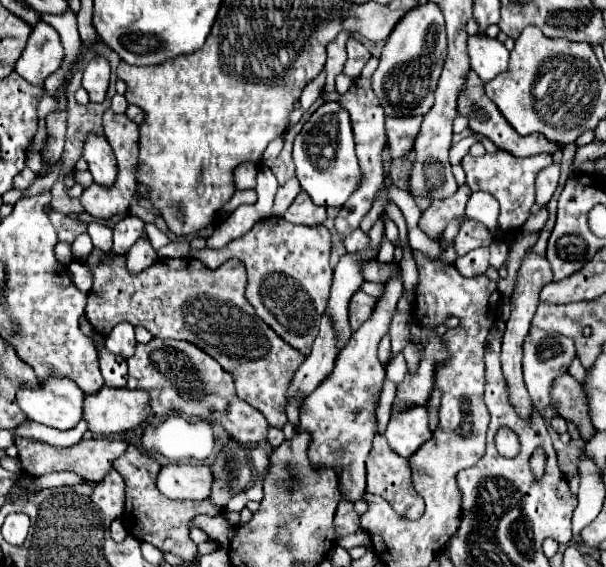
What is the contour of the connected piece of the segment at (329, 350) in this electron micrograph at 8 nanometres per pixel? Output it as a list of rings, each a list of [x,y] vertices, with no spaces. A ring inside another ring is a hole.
[[[324,315],[320,323],[320,333],[312,345],[312,353],[294,373],[292,387],[288,389],[288,399],[294,395],[302,395],[302,399],[310,395],[320,385],[320,381],[332,371],[336,353],[338,345],[334,345],[334,325],[330,325],[330,319]]]

